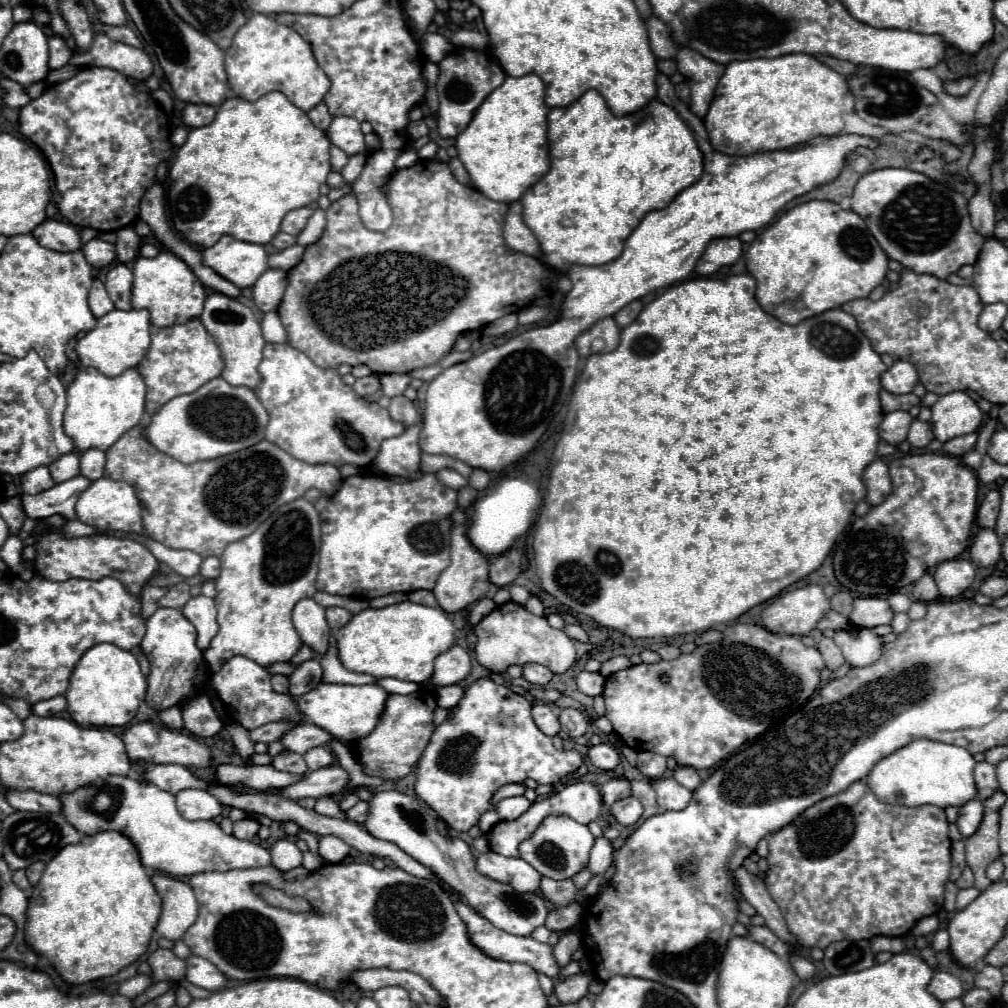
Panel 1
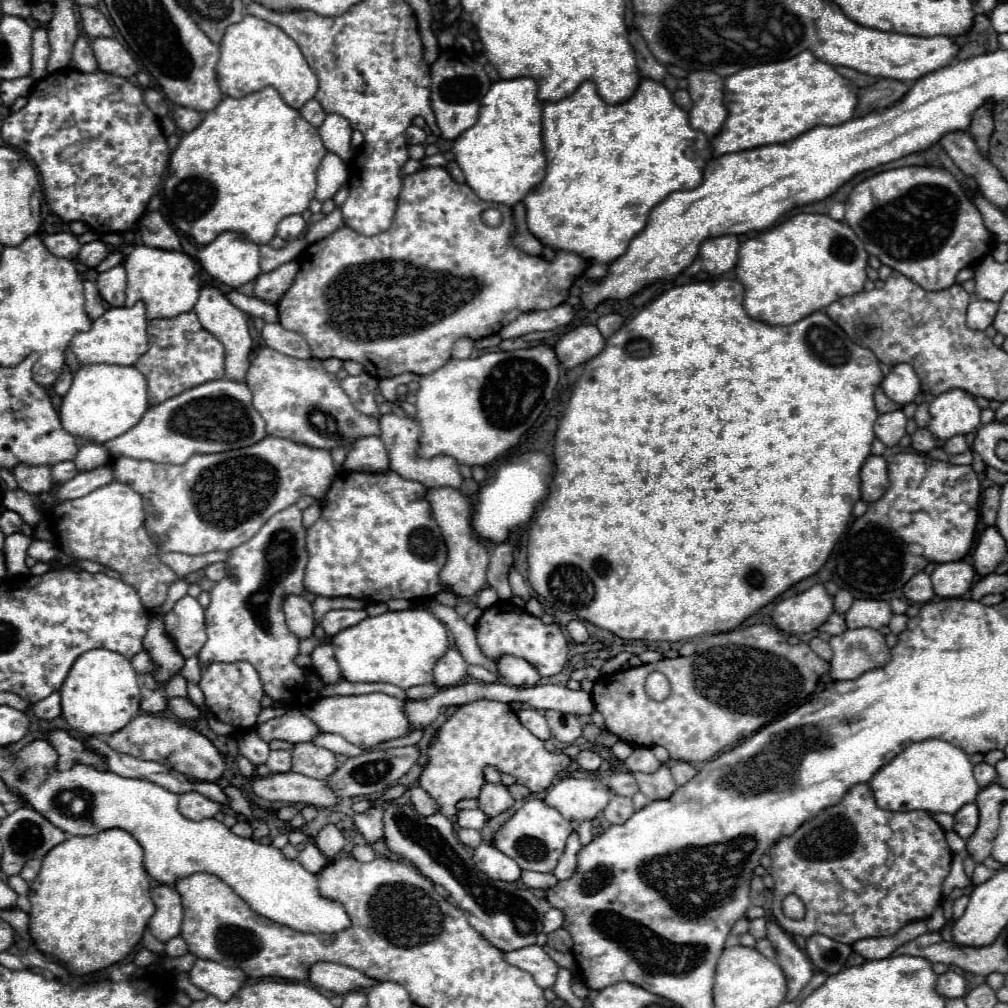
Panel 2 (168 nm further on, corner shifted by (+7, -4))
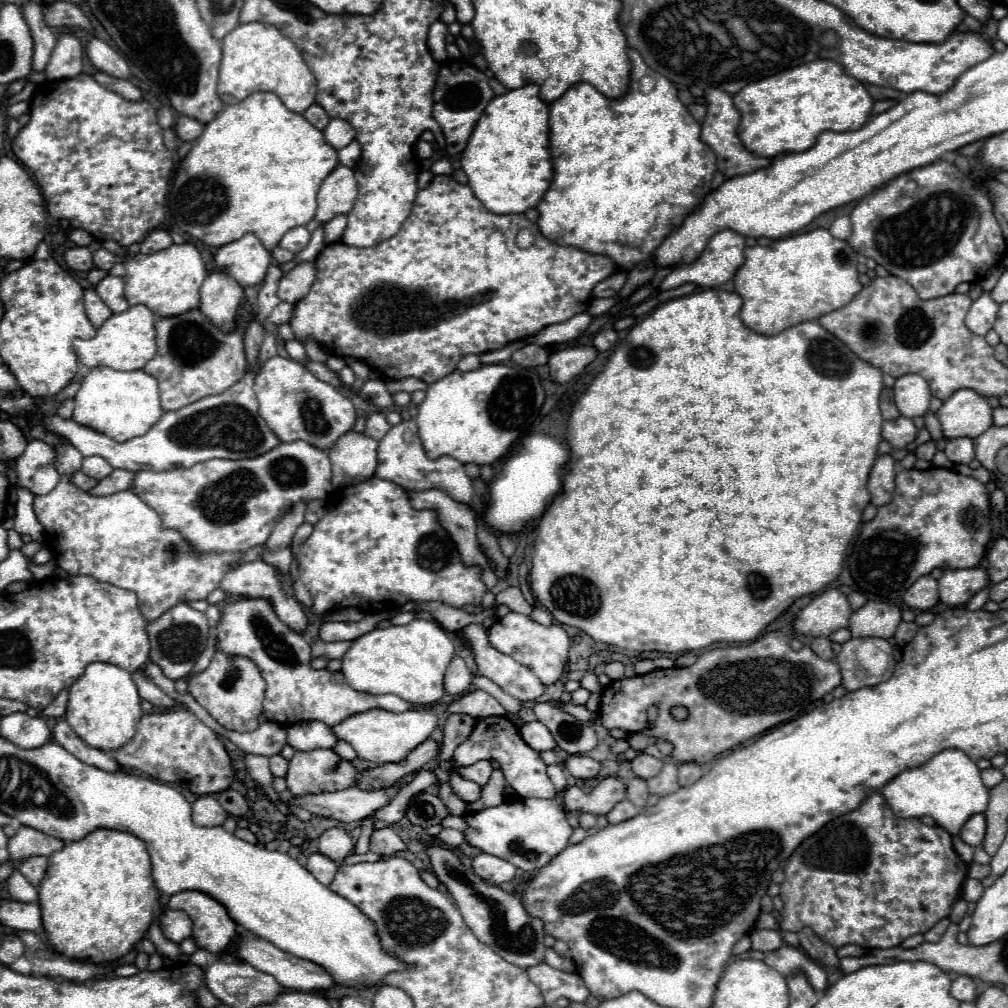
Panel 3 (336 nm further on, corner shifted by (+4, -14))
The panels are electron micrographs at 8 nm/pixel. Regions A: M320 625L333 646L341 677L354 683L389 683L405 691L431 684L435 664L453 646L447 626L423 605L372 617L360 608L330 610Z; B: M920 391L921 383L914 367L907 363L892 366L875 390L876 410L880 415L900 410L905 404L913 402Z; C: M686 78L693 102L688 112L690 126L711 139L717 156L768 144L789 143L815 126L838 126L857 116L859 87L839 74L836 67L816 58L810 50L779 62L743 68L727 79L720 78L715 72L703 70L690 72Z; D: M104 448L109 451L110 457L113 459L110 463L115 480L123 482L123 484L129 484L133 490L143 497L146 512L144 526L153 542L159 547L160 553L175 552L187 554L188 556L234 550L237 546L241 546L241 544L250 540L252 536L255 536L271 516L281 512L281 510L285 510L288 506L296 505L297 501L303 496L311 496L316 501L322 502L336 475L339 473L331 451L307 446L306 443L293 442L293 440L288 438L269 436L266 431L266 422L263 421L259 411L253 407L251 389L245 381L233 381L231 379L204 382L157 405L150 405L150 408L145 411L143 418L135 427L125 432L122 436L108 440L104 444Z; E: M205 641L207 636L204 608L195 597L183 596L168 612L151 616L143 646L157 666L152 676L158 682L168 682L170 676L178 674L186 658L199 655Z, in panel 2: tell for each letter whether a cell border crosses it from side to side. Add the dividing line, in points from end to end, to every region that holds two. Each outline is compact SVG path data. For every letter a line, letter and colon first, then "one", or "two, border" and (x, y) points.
A: two, border (368, 616), (348, 628), (329, 638)
B: two, border (880, 384), (884, 393), (892, 401), (902, 406)
C: two, border (724, 79), (723, 102), (727, 115), (721, 129), (712, 139)
D: two, border (267, 435), (244, 447), (213, 453), (194, 453), (179, 464), (125, 456), (113, 459)
E: two, border (161, 614), (163, 632), (184, 659)

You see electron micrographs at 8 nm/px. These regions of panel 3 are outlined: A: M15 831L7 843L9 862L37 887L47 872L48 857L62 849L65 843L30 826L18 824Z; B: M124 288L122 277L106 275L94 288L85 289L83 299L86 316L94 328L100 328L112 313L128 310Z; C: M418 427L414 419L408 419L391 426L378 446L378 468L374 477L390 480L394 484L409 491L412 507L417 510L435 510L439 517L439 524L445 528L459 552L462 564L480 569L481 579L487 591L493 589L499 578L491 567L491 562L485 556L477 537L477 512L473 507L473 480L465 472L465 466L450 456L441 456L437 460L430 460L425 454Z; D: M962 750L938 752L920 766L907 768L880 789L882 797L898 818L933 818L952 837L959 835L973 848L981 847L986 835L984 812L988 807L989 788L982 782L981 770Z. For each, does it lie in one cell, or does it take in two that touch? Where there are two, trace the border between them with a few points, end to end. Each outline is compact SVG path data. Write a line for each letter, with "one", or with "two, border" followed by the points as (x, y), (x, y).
A: two, border (47, 857), (33, 855), (24, 859), (15, 867)
B: two, border (94, 288), (97, 295), (112, 312)
C: two, border (409, 492), (436, 488), (441, 489), (457, 501), (471, 504)
D: two, border (982, 813), (974, 813), (961, 826), (959, 834)

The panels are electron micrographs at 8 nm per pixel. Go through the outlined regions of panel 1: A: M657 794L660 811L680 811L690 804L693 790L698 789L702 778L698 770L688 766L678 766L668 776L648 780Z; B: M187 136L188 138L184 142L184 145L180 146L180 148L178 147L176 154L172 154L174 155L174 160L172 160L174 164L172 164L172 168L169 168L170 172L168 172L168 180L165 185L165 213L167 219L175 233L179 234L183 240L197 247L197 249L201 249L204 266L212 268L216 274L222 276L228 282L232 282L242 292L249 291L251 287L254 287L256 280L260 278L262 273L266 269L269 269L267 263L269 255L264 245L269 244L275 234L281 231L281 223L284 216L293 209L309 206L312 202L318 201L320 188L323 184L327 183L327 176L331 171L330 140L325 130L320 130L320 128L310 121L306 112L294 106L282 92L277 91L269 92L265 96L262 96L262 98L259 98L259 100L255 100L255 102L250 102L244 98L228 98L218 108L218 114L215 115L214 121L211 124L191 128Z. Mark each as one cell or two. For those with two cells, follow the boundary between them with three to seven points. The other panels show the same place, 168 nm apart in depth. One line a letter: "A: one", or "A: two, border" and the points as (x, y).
A: two, border (668, 775), (680, 784), (692, 791)
B: two, border (263, 245), (243, 241), (232, 235), (224, 234), (212, 245), (201, 249)

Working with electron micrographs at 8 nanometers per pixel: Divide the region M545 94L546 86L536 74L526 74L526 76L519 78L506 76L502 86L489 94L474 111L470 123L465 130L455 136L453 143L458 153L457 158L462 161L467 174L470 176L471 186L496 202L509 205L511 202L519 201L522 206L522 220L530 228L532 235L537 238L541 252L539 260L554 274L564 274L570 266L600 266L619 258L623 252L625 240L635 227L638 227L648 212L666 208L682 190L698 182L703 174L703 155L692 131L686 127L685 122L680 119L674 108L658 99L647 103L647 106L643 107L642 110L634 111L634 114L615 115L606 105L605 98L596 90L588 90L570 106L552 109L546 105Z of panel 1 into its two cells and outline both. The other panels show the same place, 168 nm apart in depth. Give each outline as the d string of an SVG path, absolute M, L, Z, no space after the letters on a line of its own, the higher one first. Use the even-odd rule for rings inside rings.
M536 74L515 78L506 76L502 86L496 88L484 99L470 120L466 129L455 136L453 141L457 158L469 174L471 186L484 196L506 205L520 201L536 182L550 170L549 142L547 136L548 108L545 102L546 86Z
M588 90L576 102L571 103L570 106L550 109L547 122L550 170L539 182L536 182L534 186L526 190L526 193L520 197L519 204L522 206L524 224L530 228L532 235L537 238L541 252L539 260L554 274L564 274L570 266L600 266L612 262L615 258L619 258L619 255L623 252L625 240L635 227L638 227L642 218L650 211L662 210L662 208L669 206L670 202L673 202L674 198L677 198L682 190L685 190L688 186L693 186L703 174L702 151L700 151L692 131L686 127L685 122L680 119L673 107L660 102L658 99L647 103L647 106L643 107L642 110L634 111L634 114L615 115L613 111L610 111L610 108L606 105L605 98L599 92Z

